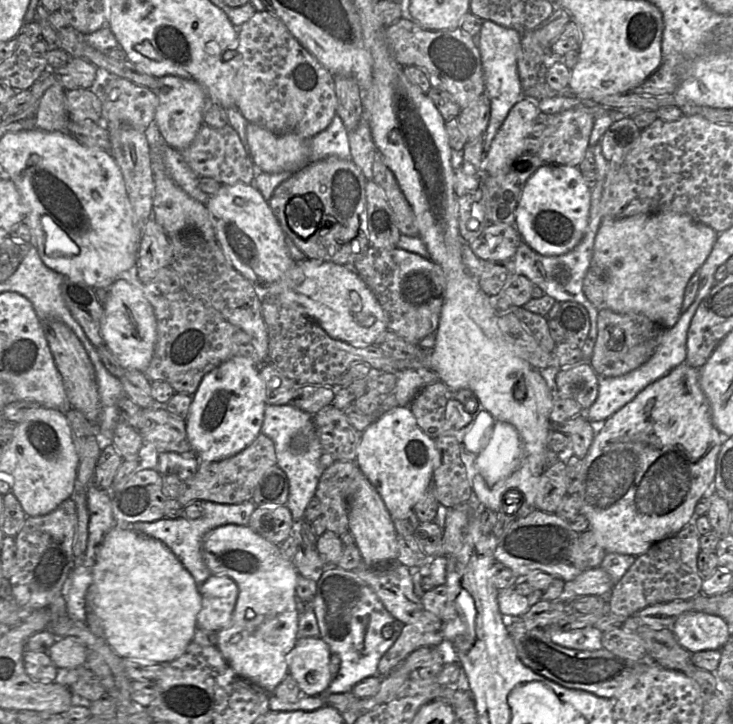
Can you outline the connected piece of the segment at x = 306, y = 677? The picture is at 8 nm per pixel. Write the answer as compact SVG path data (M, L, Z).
M319 637L296 641L288 655L288 673L306 696L322 694L331 684L329 646Z

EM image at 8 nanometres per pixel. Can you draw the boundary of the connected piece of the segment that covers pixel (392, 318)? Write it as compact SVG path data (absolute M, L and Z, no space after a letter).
M370 246L352 268L379 301L389 331L415 345L436 332L444 302L446 278L442 268L429 257L424 258L400 248L387 250Z

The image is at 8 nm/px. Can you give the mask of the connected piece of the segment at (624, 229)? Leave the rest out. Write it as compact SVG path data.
M654 212L620 219L603 217L595 237L591 265L605 278L605 308L644 315L665 329L673 327L682 313L686 285L707 259L717 235L710 226L677 212Z

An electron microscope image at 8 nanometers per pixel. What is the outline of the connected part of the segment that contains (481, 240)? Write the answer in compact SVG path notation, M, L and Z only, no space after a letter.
M490 224L469 246L482 260L504 261L514 257L521 241L515 225Z

